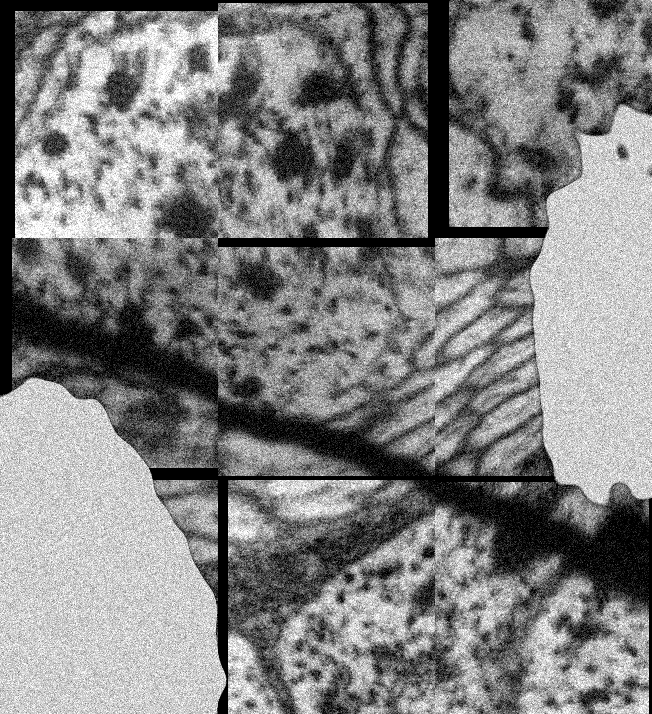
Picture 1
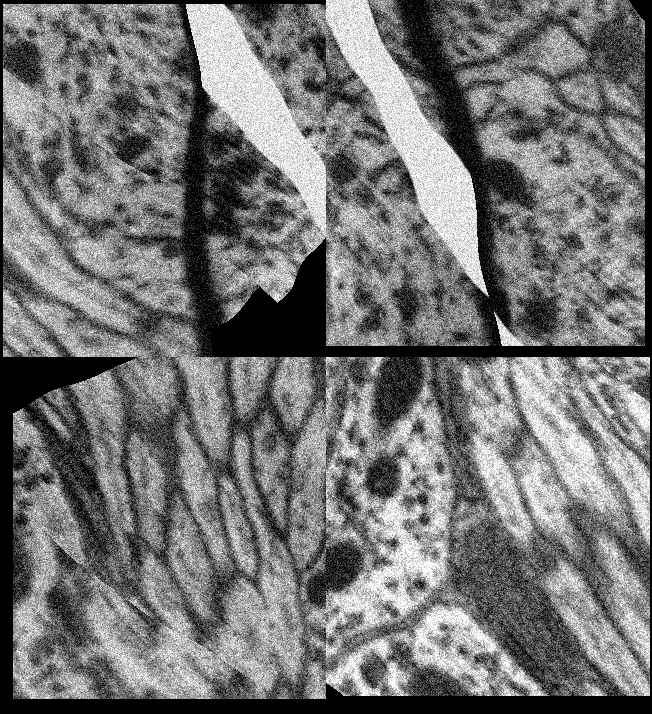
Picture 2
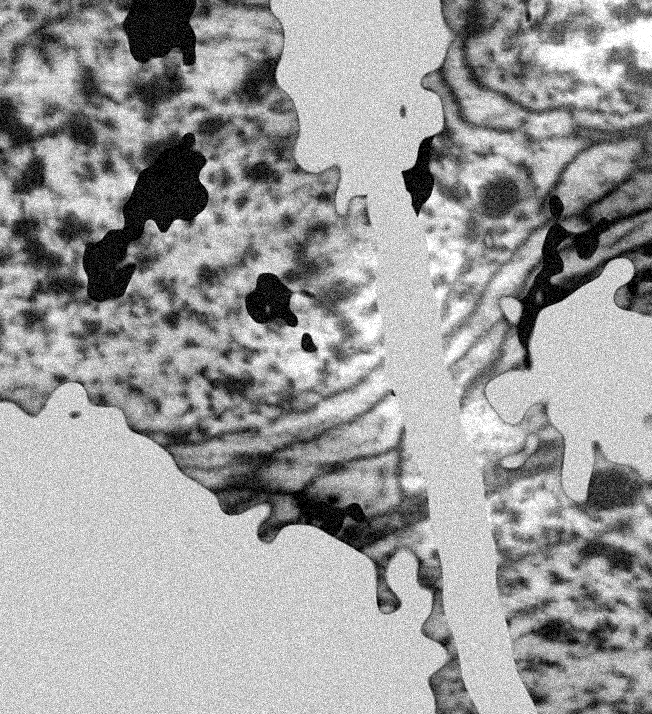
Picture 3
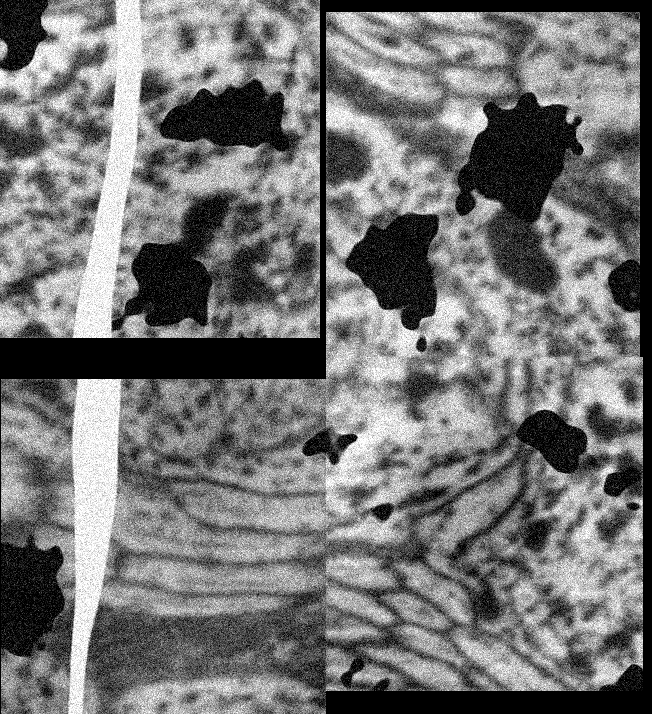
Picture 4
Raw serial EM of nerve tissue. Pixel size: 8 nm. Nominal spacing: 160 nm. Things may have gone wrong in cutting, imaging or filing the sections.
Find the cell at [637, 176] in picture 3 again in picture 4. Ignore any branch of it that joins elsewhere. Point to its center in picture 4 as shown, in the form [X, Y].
[411, 608]

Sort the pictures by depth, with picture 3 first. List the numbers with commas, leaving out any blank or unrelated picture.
3, 2, 4, 1

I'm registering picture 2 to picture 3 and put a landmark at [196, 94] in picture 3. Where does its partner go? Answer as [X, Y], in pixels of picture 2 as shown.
[580, 261]

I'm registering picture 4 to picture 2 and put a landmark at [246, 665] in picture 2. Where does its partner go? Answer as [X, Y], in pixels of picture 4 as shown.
[512, 44]

